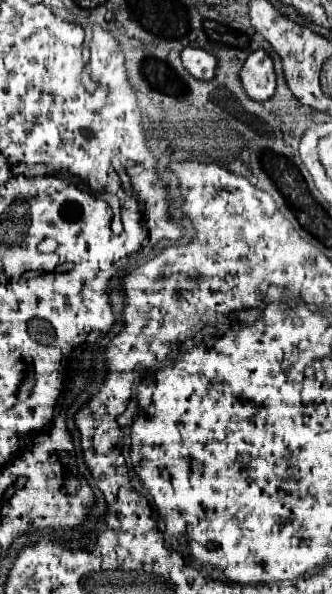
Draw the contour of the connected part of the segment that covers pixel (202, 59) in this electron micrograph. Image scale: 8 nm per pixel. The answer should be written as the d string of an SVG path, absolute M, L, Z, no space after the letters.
M185 48L183 60L185 60L185 68L189 68L189 72L193 76L197 76L197 80L213 80L215 78L219 62L211 52L207 52L203 48Z

